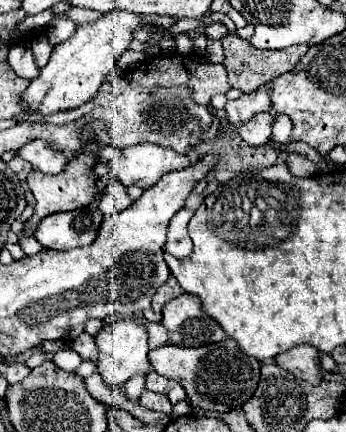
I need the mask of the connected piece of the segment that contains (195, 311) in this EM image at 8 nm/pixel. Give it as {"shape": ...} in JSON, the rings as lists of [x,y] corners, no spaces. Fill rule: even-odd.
{"shape":[[[182,293],[162,309],[162,325],[168,329],[170,343],[184,347],[200,347],[218,343],[226,337],[224,329],[202,311],[198,297]]]}

